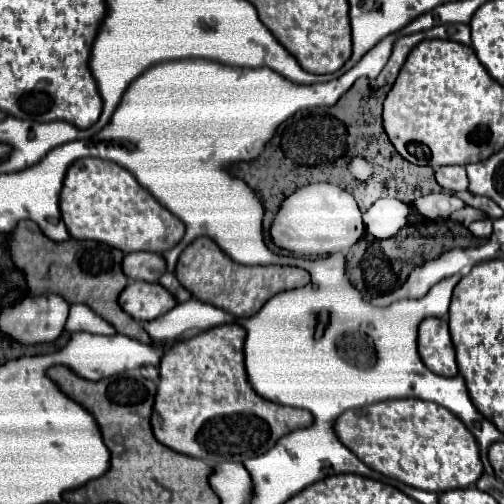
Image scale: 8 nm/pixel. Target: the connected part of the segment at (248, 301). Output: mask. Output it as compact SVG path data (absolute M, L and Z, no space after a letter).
M198 237L182 251L178 265L176 265L176 277L188 291L192 291L192 295L196 299L210 303L214 307L220 307L220 309L232 313L234 317L252 317L276 293L304 287L310 283L310 273L300 267L240 265L240 263L232 261L210 237Z

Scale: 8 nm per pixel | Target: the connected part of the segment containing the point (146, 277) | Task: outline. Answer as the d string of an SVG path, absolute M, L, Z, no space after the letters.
M136 251L128 253L122 261L122 269L128 279L140 279L148 283L156 283L166 273L166 261L158 253Z

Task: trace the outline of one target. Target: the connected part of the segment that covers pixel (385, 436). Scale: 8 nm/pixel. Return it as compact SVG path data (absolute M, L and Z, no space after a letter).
M390 399L346 411L336 421L336 435L370 469L424 491L472 487L484 471L478 443L466 425L446 407L420 399Z

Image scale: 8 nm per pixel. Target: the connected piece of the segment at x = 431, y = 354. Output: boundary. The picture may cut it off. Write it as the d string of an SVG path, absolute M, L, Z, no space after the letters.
M428 317L418 327L418 353L424 365L444 377L458 375L454 345L444 317Z

